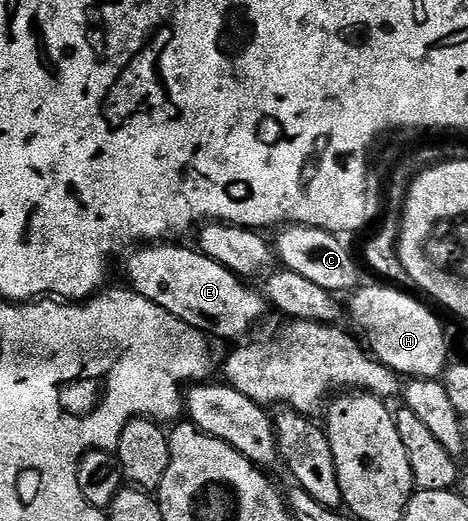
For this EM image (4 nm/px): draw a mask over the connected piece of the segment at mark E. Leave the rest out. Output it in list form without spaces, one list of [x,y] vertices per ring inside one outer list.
[[[196,241],[150,243],[125,261],[124,277],[125,286],[166,305],[174,313],[186,317],[186,321],[216,337],[248,335],[264,319],[265,304],[250,292],[243,291],[229,267]]]

